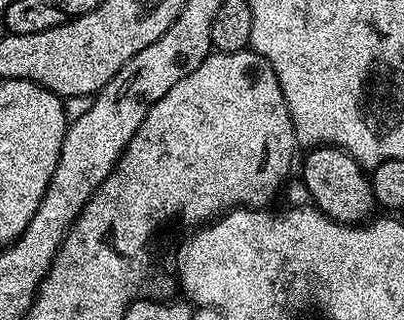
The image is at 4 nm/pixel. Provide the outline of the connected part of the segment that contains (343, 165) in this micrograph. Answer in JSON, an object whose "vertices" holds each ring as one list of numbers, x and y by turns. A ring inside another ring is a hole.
{"vertices":[[319,145,307,153,310,154,303,161,301,158,300,169,302,165,302,181,310,192,309,200,320,212,327,213,333,221,338,221,341,225,365,222,375,212,373,209,376,209,367,170,356,164,344,150,333,145]]}

